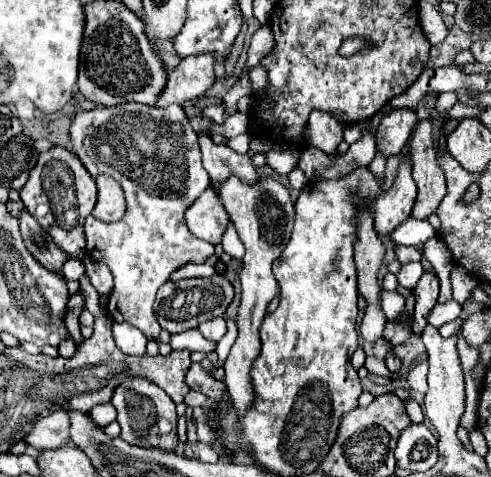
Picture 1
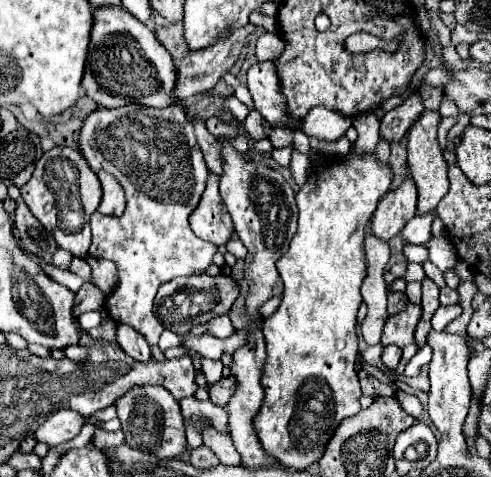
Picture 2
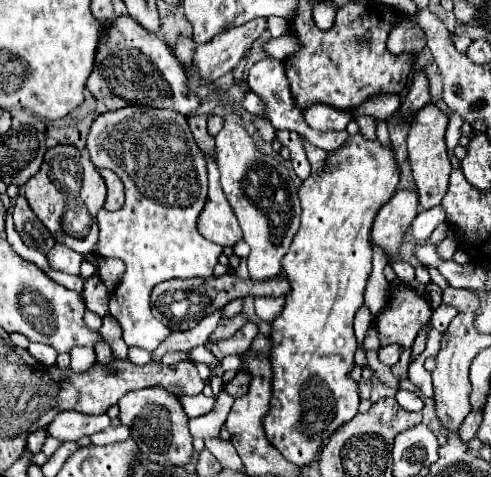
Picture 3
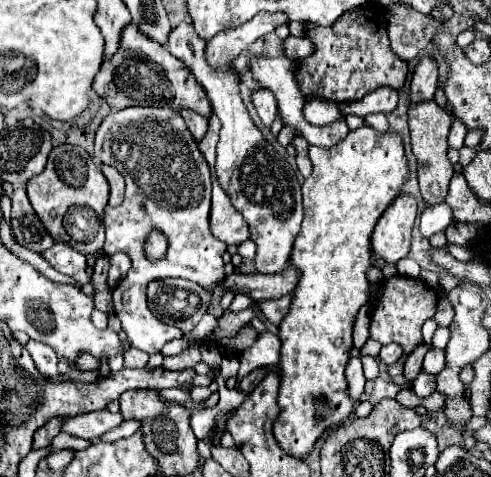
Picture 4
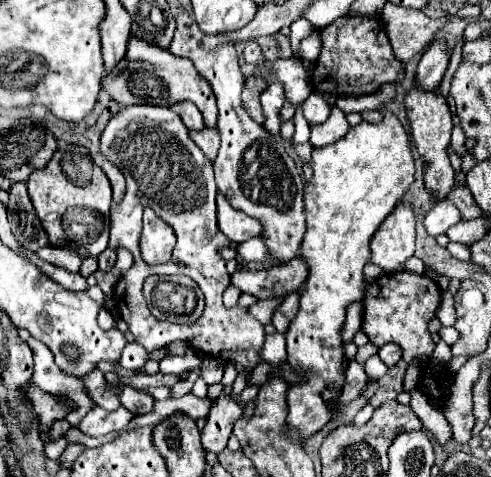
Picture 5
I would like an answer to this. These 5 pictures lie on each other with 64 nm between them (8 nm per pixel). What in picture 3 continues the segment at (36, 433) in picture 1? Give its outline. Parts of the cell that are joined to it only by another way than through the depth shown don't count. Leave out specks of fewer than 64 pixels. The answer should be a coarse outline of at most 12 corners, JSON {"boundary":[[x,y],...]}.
{"boundary":[[60,412],[44,432],[60,442],[110,426],[106,414]]}

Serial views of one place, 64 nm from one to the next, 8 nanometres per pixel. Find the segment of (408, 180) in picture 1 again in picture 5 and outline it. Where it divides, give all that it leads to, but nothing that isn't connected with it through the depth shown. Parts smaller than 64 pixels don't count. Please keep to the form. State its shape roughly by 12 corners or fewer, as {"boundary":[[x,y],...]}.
{"boundary":[[400,202],[372,236],[372,262],[402,270],[414,254],[412,204]]}

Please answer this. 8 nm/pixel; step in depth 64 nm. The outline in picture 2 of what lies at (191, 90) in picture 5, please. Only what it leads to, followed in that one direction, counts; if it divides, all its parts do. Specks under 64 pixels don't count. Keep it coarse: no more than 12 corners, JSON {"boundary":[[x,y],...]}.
{"boundary":[[94,8],[86,96],[174,104],[176,68],[124,8]]}

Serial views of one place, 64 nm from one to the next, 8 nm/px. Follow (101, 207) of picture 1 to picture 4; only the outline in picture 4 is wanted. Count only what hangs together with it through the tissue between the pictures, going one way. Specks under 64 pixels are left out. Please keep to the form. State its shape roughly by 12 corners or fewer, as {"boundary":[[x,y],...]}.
{"boundary":[[100,166],[110,184],[108,206],[124,200],[124,178],[112,166]]}

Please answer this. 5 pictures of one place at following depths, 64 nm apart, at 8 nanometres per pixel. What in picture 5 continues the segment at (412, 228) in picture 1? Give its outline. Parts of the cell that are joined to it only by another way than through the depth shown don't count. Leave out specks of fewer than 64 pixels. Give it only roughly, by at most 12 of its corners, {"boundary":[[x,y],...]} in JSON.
{"boundary":[[438,200],[426,214],[430,236],[444,234],[460,222],[458,208]]}

